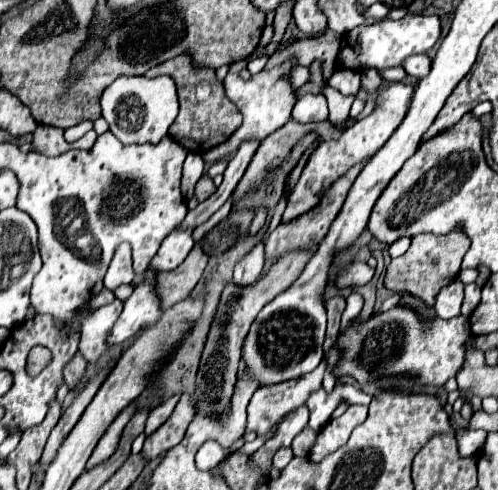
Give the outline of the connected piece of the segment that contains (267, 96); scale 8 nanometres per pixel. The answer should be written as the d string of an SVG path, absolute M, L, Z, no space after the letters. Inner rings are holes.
M242 60L242 62L234 62L234 64L230 66L230 72L228 72L228 76L226 76L226 80L224 80L226 96L228 96L232 102L240 104L240 112L242 112L242 116L244 116L244 124L242 124L224 144L220 144L220 146L216 146L216 148L212 148L212 150L208 150L208 152L202 154L202 158L204 158L206 164L212 164L212 162L216 162L216 160L228 156L230 152L236 150L236 146L240 146L240 142L244 142L244 140L248 140L248 138L264 140L268 134L272 134L274 130L278 130L280 126L284 126L284 124L290 120L290 116L292 116L292 106L296 104L298 98L296 98L294 86L292 86L290 80L288 80L288 74L290 74L290 70L292 70L296 64L298 64L296 60L286 60L286 62L282 62L282 64L276 66L276 68L262 70L262 72L258 72L256 76L250 76L248 80L242 80L242 78L238 76L238 72L244 68L244 60Z

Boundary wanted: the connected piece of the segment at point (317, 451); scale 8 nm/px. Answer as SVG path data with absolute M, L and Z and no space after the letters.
M350 406L340 418L330 420L318 432L318 438L316 438L316 442L314 442L308 458L318 464L330 452L334 452L342 444L346 444L348 438L350 438L350 434L352 434L352 430L366 420L366 414L368 414L368 406Z

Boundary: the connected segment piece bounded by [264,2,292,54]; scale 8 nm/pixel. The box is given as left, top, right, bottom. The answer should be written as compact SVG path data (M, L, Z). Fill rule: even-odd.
M284 2L284 6L278 8L278 12L276 12L276 16L274 16L274 36L272 36L272 40L264 46L264 54L272 54L272 52L276 52L276 46L280 46L280 42L282 42L282 38L284 38L284 32L286 32L286 26L288 26L288 22L292 20L290 10L292 10L292 2Z

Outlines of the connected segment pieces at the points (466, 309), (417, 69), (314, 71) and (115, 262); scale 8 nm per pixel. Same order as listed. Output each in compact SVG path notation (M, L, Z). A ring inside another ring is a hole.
M475 283L465 286L464 300L461 307L461 314L469 317L474 308L479 304L481 299L481 288Z
M414 54L412 58L406 58L402 62L402 68L406 70L408 76L414 76L414 78L424 78L430 70L430 58L426 54Z
M312 64L312 68L310 68L310 74L312 74L310 82L298 90L298 96L306 94L306 92L316 92L316 94L320 94L320 92L322 92L322 86L326 84L326 80L322 78L322 72L320 72L320 64Z
M122 242L118 248L116 248L116 254L108 266L108 272L104 276L104 286L108 290L114 290L118 288L120 284L130 284L134 280L135 272L132 266L132 248Z

